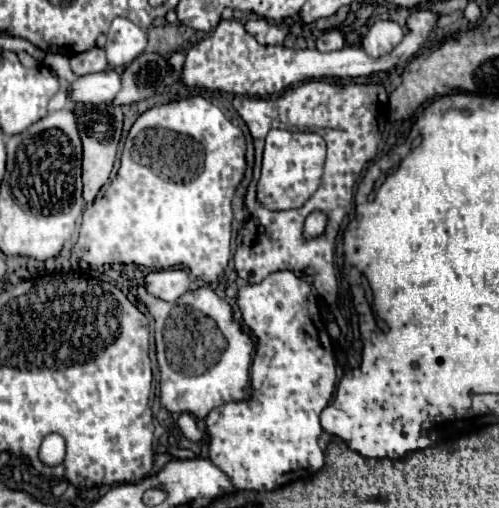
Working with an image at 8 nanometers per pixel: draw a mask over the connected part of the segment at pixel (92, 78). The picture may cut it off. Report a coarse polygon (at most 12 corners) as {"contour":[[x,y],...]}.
{"contour":[[115,70],[69,84],[69,100],[107,104],[121,88]]}

